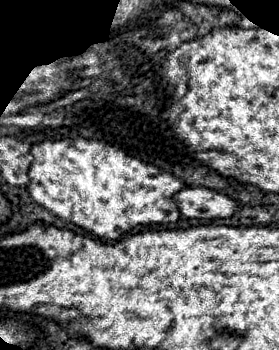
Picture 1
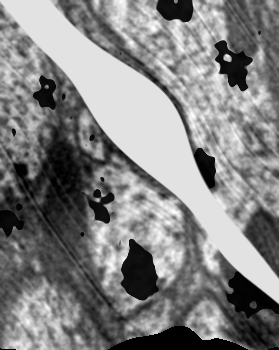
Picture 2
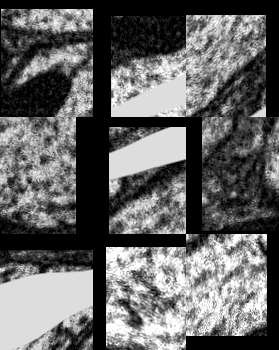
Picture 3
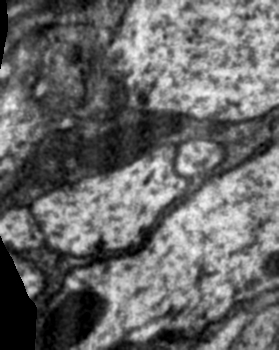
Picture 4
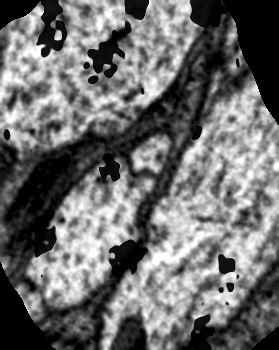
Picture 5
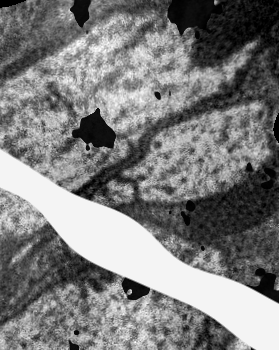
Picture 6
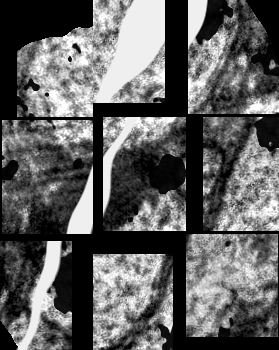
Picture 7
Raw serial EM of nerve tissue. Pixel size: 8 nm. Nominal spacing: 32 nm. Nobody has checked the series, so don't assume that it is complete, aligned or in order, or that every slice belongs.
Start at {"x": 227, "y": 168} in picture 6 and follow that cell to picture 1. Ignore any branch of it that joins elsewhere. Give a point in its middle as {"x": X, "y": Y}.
{"x": 106, "y": 192}

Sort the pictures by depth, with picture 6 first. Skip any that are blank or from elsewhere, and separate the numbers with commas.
6, 5, 3, 1, 7, 4, 2

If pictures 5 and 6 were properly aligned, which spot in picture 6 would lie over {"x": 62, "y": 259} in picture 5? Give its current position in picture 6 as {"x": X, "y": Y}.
{"x": 235, "y": 149}

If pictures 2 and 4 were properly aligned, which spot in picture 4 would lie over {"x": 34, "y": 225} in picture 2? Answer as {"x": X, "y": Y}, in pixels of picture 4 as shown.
{"x": 111, "y": 120}

